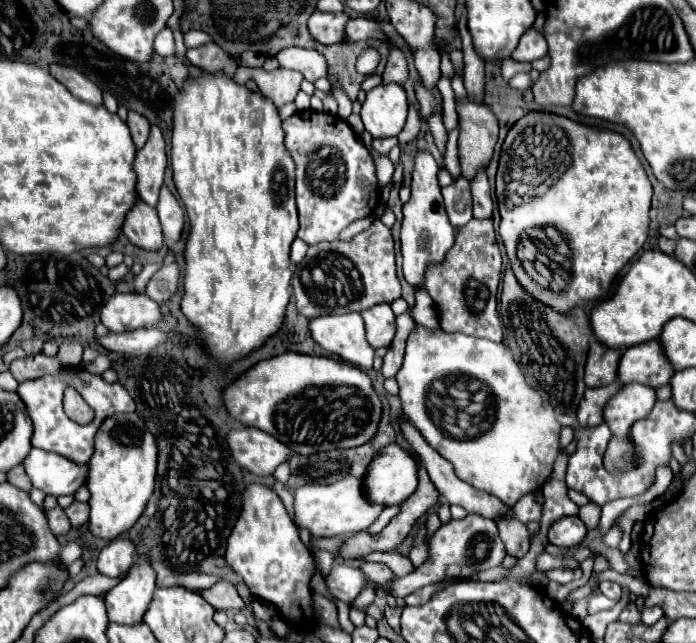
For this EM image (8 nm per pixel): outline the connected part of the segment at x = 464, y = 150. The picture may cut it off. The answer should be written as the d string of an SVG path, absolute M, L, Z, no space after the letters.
M470 98L456 102L456 112L460 116L458 154L462 174L472 180L476 170L486 168L492 158L498 140L498 120L486 104L476 104Z

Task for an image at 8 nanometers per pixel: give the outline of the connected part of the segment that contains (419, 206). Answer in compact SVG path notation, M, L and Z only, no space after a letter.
M418 150L414 156L414 172L412 172L412 194L410 200L402 206L404 220L400 228L400 250L402 250L402 272L404 278L412 286L420 286L424 280L424 268L430 262L440 262L444 260L444 252L452 246L454 240L454 226L448 220L444 200L440 194L440 184L438 184L438 164L434 156L428 150Z

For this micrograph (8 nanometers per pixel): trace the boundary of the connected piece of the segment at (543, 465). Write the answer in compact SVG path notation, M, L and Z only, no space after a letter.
M418 324L408 338L406 358L398 376L402 412L416 428L420 428L428 444L454 464L456 474L464 482L512 506L526 492L542 488L552 474L560 450L562 426L556 420L552 406L524 380L520 364L516 364L508 346L466 334L446 334L442 330L430 332Z

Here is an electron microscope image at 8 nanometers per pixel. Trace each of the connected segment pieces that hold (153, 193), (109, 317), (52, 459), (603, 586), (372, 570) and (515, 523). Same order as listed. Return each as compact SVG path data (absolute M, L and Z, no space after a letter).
M152 124L148 142L138 150L134 160L134 172L138 176L136 190L148 206L156 206L158 192L164 182L164 170L168 162L164 148L166 144L164 144L162 130L156 124Z
M116 292L100 308L101 322L110 332L132 332L144 326L156 326L162 318L164 314L158 302L138 292Z
M32 448L22 466L32 486L52 496L74 494L86 482L88 474L86 464L72 464L72 460L40 448Z
M600 582L600 592L604 596L616 600L616 602L622 598L622 588L618 584L614 584L614 582Z
M366 562L366 564L362 566L362 570L364 570L364 574L366 574L370 580L374 580L376 584L386 584L386 582L392 578L392 572L390 572L390 568L388 568L386 564Z
M500 516L496 520L496 524L498 524L500 538L506 544L508 554L522 558L530 550L530 540L532 540L530 530L520 520L516 520L512 516Z

